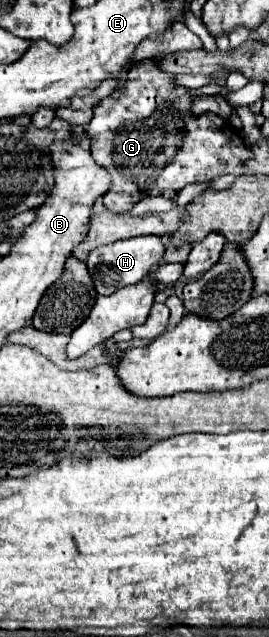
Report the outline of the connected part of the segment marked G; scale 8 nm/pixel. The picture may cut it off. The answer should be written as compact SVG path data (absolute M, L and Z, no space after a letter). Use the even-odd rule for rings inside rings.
M146 58L134 64L128 72L124 94L118 98L104 98L100 106L94 108L94 118L88 124L86 136L92 142L90 150L94 160L112 178L112 186L104 194L104 206L110 212L130 210L132 204L148 196L170 198L192 182L210 182L222 174L240 174L240 164L250 158L248 148L222 116L212 112L200 116L192 114L190 108L194 100L196 98L190 96L190 90L186 86L178 86L174 82L174 76L162 70L154 58Z

